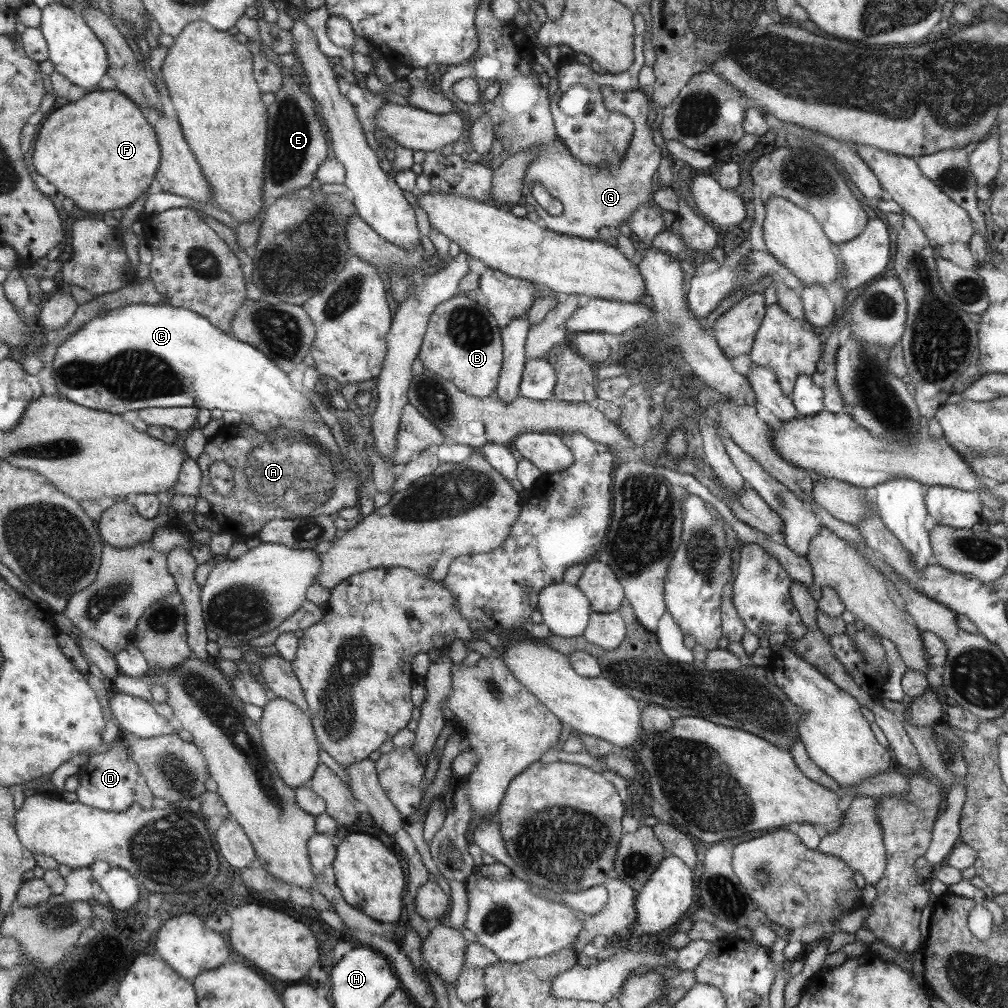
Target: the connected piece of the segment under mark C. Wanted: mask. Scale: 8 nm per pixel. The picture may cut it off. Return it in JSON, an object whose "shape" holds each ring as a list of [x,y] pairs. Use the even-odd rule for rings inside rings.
{"shape":[[[129,304],[125,308],[117,308],[109,311],[104,317],[94,319],[87,322],[79,332],[75,332],[67,342],[62,345],[50,355],[50,362],[53,366],[54,377],[58,384],[58,389],[61,392],[61,397],[68,398],[70,401],[75,401],[75,404],[83,405],[87,408],[95,410],[126,414],[128,411],[135,412],[136,410],[155,407],[155,408],[169,408],[169,407],[195,407],[205,408],[205,410],[233,410],[247,419],[252,415],[261,412],[263,415],[270,415],[279,418],[296,418],[303,420],[306,416],[320,417],[319,414],[313,410],[312,402],[305,398],[302,391],[297,392],[295,388],[291,388],[285,372],[282,371],[267,357],[260,349],[256,349],[254,345],[247,344],[244,341],[235,339],[227,333],[224,333],[217,326],[213,326],[205,317],[199,316],[199,313],[191,312],[187,308],[175,308],[169,304]]]}

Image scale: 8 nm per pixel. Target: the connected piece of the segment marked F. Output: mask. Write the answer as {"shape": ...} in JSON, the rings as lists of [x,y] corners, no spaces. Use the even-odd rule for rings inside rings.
{"shape":[[[119,89],[93,90],[84,97],[46,117],[47,122],[42,124],[41,134],[34,145],[33,164],[45,178],[49,178],[51,184],[59,188],[59,192],[73,198],[79,208],[104,213],[126,209],[147,190],[159,166],[159,146],[155,132],[141,116],[141,109]]]}

